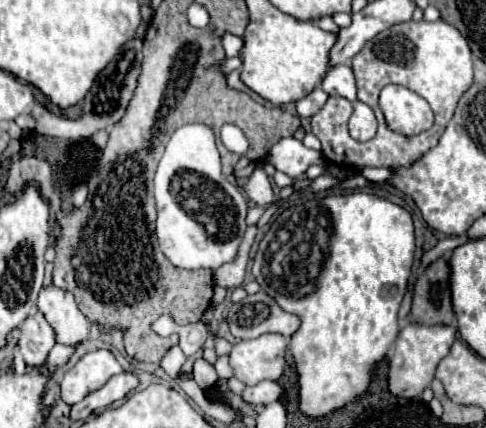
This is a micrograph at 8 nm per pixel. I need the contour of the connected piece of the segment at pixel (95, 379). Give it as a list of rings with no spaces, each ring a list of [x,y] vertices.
[[[109,350],[85,354],[71,370],[65,372],[61,380],[61,400],[71,406],[83,400],[89,392],[103,388],[111,376],[121,372],[121,364]]]

